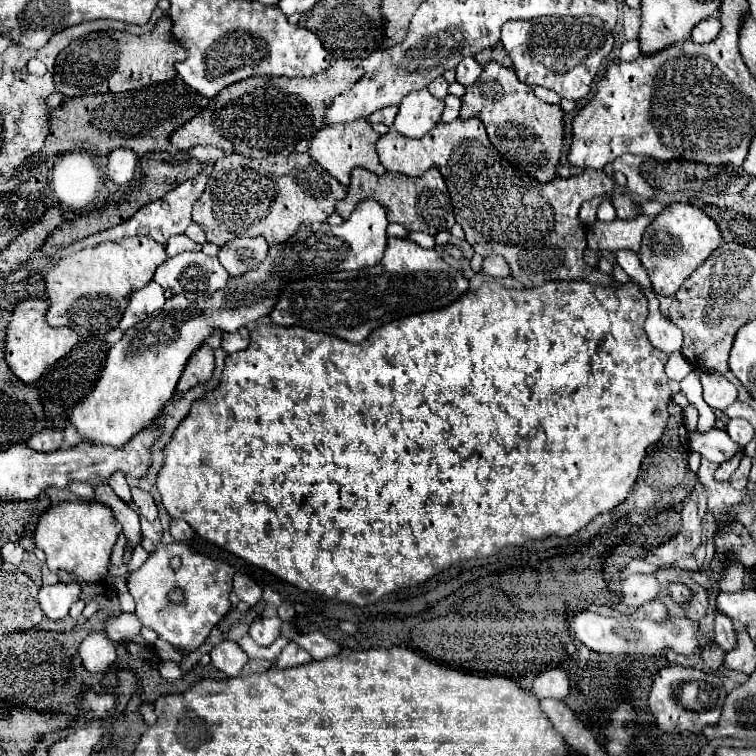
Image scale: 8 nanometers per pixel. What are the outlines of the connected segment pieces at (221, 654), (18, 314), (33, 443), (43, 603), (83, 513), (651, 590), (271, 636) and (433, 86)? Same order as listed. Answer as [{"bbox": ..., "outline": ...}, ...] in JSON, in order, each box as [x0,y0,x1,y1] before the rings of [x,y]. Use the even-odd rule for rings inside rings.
[{"bbox":[210,641,248,677],"outline":[[[222,641],[218,647],[212,649],[210,657],[212,665],[222,673],[226,673],[228,677],[236,677],[248,661],[248,655],[232,641]]]},{"bbox":[6,299,56,383],"outline":[[[26,299],[22,303],[16,305],[14,313],[12,313],[12,321],[8,323],[8,335],[6,335],[6,361],[10,365],[10,369],[14,371],[14,375],[24,381],[24,383],[34,383],[38,381],[40,377],[44,377],[44,367],[48,367],[50,363],[42,363],[42,347],[44,351],[50,351],[50,347],[56,347],[52,345],[56,339],[50,339],[52,333],[50,333],[50,327],[42,327],[42,299]]]},{"bbox":[28,429,64,451],"outline":[[[52,429],[52,431],[42,431],[38,435],[34,435],[34,439],[28,441],[28,445],[34,449],[34,451],[58,451],[60,445],[64,441],[64,431],[60,429]]]},{"bbox":[38,583,80,621],"outline":[[[56,583],[56,585],[42,585],[38,594],[38,601],[42,613],[50,621],[60,621],[68,615],[72,603],[80,599],[80,585],[78,583]]]},{"bbox":[34,501,122,583],"outline":[[[60,501],[40,517],[34,541],[36,547],[46,553],[46,563],[50,571],[66,569],[86,583],[96,583],[106,579],[112,547],[122,531],[122,525],[116,521],[112,509],[98,501]]]},{"bbox":[622,575,660,607],"outline":[[[630,575],[622,581],[622,601],[628,607],[640,607],[660,593],[660,583],[650,575]]]},{"bbox":[248,617,282,647],"outline":[[[262,617],[250,625],[248,633],[260,647],[270,647],[280,637],[280,631],[282,631],[282,619],[280,617],[272,617],[272,619]]]},{"bbox":[428,77,448,99],"outline":[[[438,77],[438,79],[434,79],[434,81],[428,85],[428,91],[430,91],[434,97],[438,97],[438,99],[446,99],[446,95],[448,95],[448,81],[446,81],[444,77]]]}]

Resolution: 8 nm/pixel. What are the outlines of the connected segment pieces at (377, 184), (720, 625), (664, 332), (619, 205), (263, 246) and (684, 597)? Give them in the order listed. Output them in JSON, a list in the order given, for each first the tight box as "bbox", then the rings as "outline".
[{"bbox":[336,169,456,235],"outline":[[[354,169],[348,195],[336,205],[336,213],[342,219],[348,219],[350,213],[356,209],[356,205],[364,199],[376,199],[386,209],[388,221],[400,223],[408,231],[424,231],[428,235],[436,235],[438,231],[452,229],[452,225],[456,223],[454,213],[452,213],[452,203],[448,197],[448,189],[438,169],[428,169],[422,177],[414,177],[414,179],[400,175],[400,173],[374,175],[366,169]]]},{"bbox":[714,609,734,651],"outline":[[[718,609],[714,611],[714,615],[716,615],[716,627],[714,627],[716,641],[722,647],[722,651],[730,651],[730,647],[734,645],[734,625],[732,625],[732,619],[728,615],[722,615]]]},{"bbox":[640,285,684,353],"outline":[[[640,285],[640,291],[648,299],[648,319],[646,319],[644,329],[648,333],[650,343],[664,353],[680,351],[682,337],[684,337],[682,331],[678,331],[678,327],[670,319],[662,317],[660,309],[658,309],[658,299],[656,299],[656,293],[652,291],[652,287],[642,287]]]},{"bbox":[612,195,638,219],"outline":[[[626,195],[614,197],[612,205],[614,205],[616,215],[618,215],[620,219],[632,219],[632,217],[638,215],[638,205],[636,205],[636,201],[632,201],[632,199],[626,197]]]},{"bbox":[218,237,268,275],"outline":[[[238,237],[220,249],[218,259],[230,275],[240,275],[258,267],[258,263],[266,257],[266,251],[268,243],[262,237]]]},{"bbox":[670,583,690,601],"outline":[[[670,583],[670,595],[674,601],[688,601],[690,599],[690,589],[684,587],[682,583]]]}]

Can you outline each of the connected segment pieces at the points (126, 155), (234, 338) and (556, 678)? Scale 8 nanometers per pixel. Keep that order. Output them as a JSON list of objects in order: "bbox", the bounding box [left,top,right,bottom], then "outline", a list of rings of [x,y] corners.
[{"bbox":[108,147,136,185],"outline":[[[118,147],[108,155],[108,177],[116,183],[116,185],[124,185],[134,177],[134,169],[136,169],[136,153],[126,149],[126,147]]]},{"bbox":[222,327,250,355],"outline":[[[246,327],[234,331],[234,333],[226,333],[222,335],[222,349],[230,355],[236,353],[240,349],[246,349],[250,345],[250,331]]]},{"bbox":[532,669,570,699],"outline":[[[564,669],[544,671],[534,679],[534,685],[532,685],[532,693],[538,699],[546,699],[546,697],[564,699],[568,695],[568,691],[570,691],[570,681],[568,681],[568,675]]]}]

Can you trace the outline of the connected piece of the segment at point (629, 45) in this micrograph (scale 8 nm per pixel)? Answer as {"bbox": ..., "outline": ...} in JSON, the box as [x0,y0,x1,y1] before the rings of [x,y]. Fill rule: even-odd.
{"bbox":[620,39,640,61],"outline":[[[638,39],[634,41],[626,41],[620,49],[620,59],[622,61],[634,61],[636,57],[640,55],[640,49],[638,49]]]}

